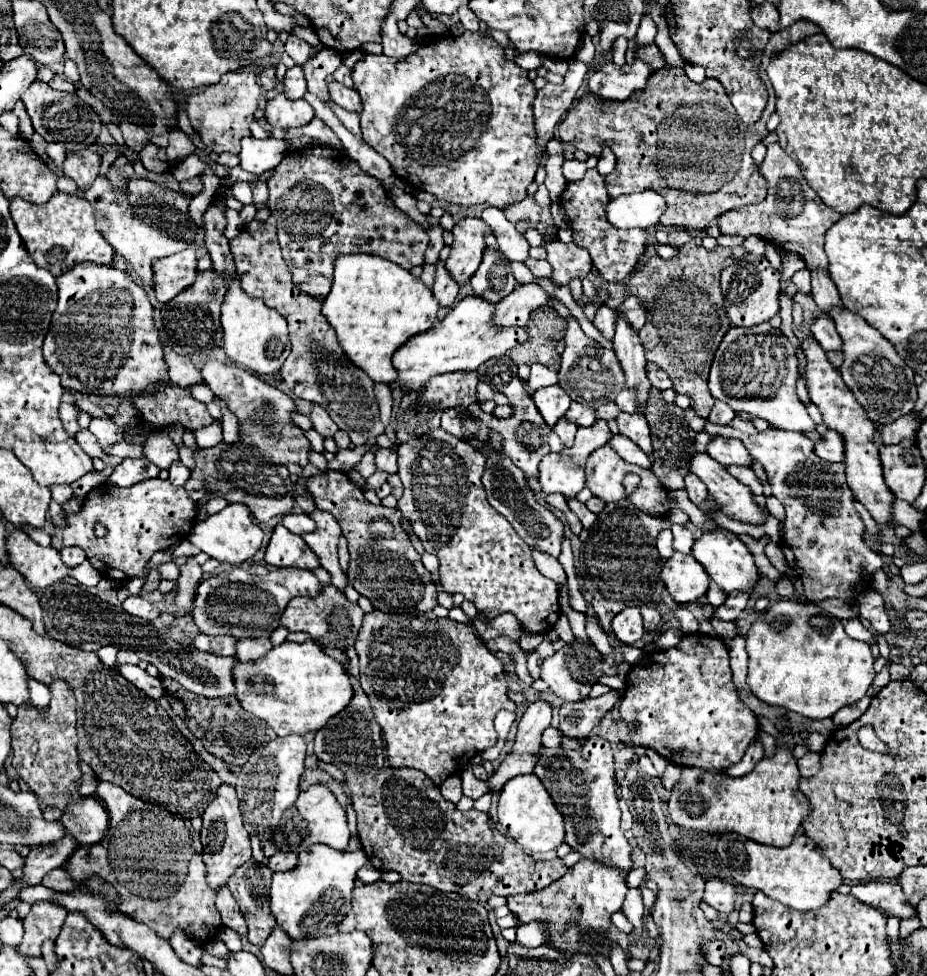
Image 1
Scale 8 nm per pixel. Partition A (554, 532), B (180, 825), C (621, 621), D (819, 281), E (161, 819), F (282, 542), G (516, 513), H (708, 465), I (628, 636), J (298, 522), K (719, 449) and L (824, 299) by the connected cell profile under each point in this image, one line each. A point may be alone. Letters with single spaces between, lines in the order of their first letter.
A G
B E
C I
D L
F
H
J
K

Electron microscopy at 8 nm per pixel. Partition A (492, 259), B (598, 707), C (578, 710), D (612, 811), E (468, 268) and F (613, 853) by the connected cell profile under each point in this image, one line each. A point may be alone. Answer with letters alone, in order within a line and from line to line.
A
B C
D F
E

